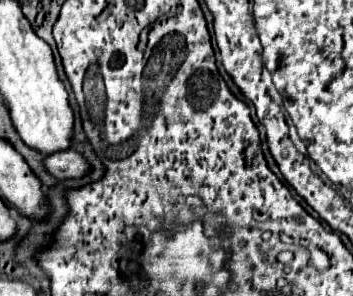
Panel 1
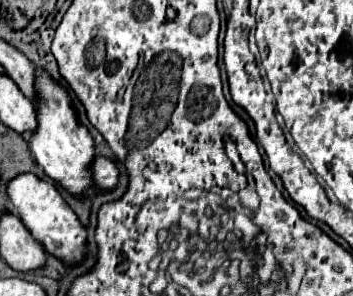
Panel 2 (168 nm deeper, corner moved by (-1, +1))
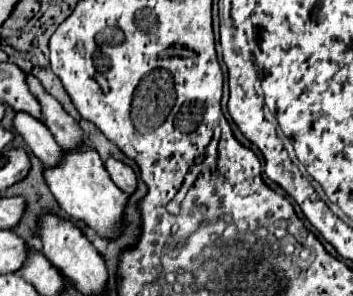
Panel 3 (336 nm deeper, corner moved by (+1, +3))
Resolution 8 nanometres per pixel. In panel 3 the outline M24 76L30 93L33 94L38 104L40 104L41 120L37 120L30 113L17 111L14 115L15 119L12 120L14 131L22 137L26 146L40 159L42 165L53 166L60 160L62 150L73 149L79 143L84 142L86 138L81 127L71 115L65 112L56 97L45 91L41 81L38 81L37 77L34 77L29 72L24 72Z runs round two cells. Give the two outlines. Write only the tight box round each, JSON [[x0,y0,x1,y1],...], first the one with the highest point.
[[24,72,86,150],[12,111,62,166]]

